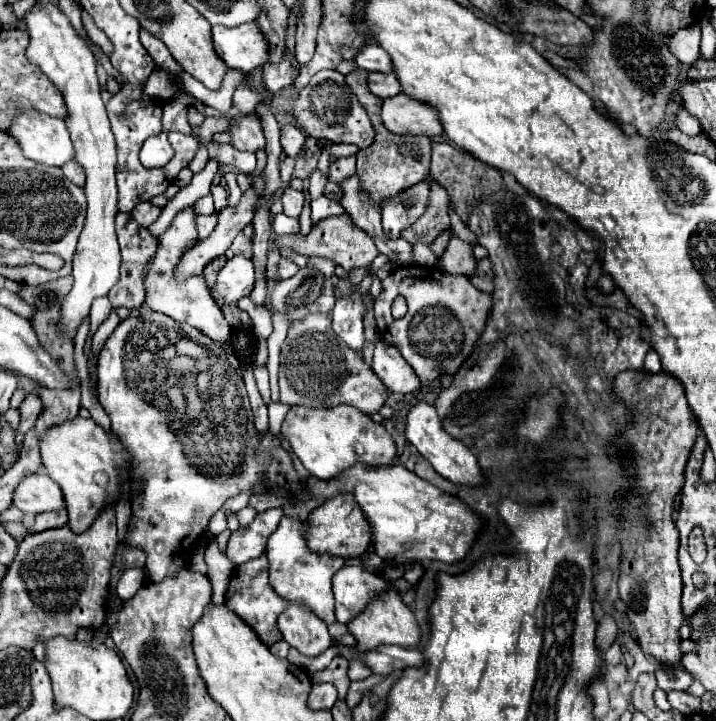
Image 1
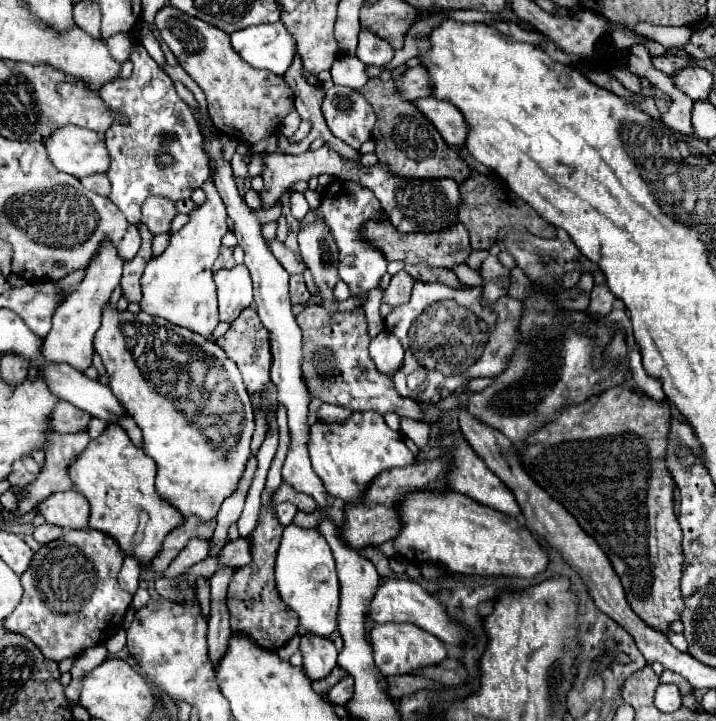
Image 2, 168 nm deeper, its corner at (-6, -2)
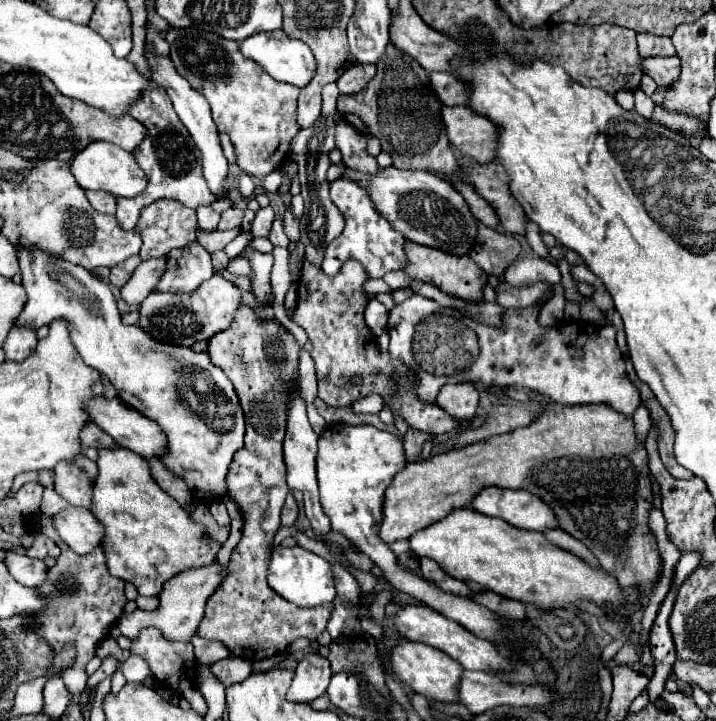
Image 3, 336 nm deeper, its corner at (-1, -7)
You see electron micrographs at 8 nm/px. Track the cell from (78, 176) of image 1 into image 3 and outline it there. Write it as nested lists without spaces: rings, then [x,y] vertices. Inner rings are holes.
[[[87,191],[87,199],[93,205],[93,209],[97,209],[99,213],[115,213],[115,209],[117,209],[117,199],[111,197],[109,193]]]

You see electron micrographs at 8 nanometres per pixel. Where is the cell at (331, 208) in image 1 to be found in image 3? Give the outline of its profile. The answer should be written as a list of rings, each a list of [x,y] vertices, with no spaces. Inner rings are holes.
[[[341,175],[341,177],[337,177],[331,183],[331,201],[343,213],[343,217],[345,217],[345,229],[325,249],[321,269],[327,275],[335,275],[347,259],[361,261],[361,265],[367,269],[369,277],[383,277],[389,271],[405,269],[407,267],[407,255],[405,255],[407,237],[403,237],[401,233],[397,233],[391,227],[391,223],[375,209],[373,201],[371,201],[371,197],[367,193],[367,189],[359,187],[357,181]]]

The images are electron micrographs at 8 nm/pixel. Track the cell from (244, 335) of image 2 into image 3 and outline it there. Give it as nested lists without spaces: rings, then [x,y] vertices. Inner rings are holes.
[[[239,305],[231,327],[215,333],[207,343],[211,363],[225,371],[245,413],[245,447],[235,453],[227,473],[229,497],[237,501],[245,517],[245,527],[239,545],[233,549],[229,575],[209,597],[197,635],[221,641],[233,657],[241,657],[245,661],[273,657],[301,637],[315,641],[319,633],[325,631],[335,607],[333,603],[297,607],[267,585],[267,565],[273,549],[271,541],[281,525],[279,515],[289,493],[283,461],[283,437],[287,429],[289,391],[299,381],[299,351],[299,343],[279,321],[273,319],[261,323],[255,311],[247,305]]]

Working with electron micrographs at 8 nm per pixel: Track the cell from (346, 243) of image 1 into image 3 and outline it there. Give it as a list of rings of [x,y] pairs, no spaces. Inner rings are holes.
[[[409,241],[407,259],[411,261],[411,265],[407,265],[405,273],[411,275],[413,279],[435,283],[443,293],[447,293],[451,297],[459,297],[469,303],[483,301],[483,287],[487,283],[487,273],[483,273],[483,269],[479,269],[469,257],[451,257],[449,253],[439,253],[439,249],[423,247],[423,245]]]

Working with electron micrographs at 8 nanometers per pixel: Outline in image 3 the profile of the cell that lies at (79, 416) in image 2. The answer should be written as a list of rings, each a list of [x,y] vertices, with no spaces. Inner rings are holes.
[[[95,423],[85,425],[81,433],[81,445],[83,449],[95,447],[95,449],[117,449],[117,443],[111,435],[107,435],[103,429],[99,429]]]

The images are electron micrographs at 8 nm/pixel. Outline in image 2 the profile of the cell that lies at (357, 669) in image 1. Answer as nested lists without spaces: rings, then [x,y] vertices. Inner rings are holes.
[[[386,622],[386,624],[376,624],[370,630],[370,644],[372,644],[372,652],[374,652],[374,662],[376,668],[384,674],[384,676],[392,676],[392,674],[408,674],[412,668],[420,668],[420,666],[432,666],[438,664],[446,658],[446,648],[442,644],[442,640],[438,640],[436,636],[432,636],[430,632],[418,628],[416,624],[410,622]]]

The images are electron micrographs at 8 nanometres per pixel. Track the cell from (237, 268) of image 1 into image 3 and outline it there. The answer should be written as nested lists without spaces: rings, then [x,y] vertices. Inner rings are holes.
[[[213,275],[211,279],[203,281],[193,293],[167,293],[167,291],[151,293],[139,307],[141,317],[137,325],[159,343],[191,347],[197,341],[205,341],[213,337],[219,329],[227,329],[231,317],[235,315],[235,309],[239,307],[239,301],[247,303],[259,318],[274,318],[272,307],[260,305],[252,293],[241,291],[221,275]]]

